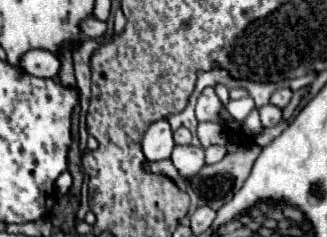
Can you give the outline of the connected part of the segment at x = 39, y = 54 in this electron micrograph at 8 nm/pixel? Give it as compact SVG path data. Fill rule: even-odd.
M32 49L28 51L20 65L30 73L36 75L40 79L56 79L60 73L60 61L56 55L52 55L50 51L42 51L42 49Z

